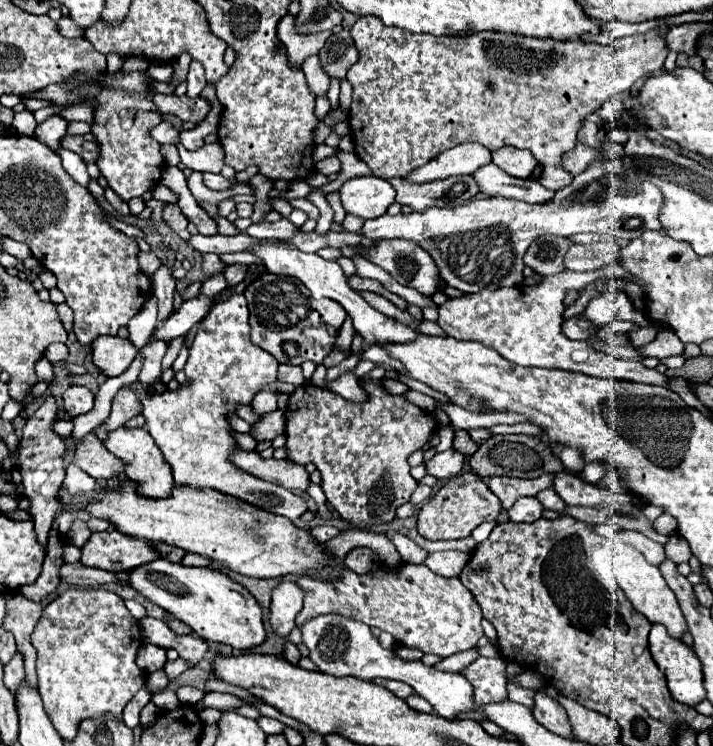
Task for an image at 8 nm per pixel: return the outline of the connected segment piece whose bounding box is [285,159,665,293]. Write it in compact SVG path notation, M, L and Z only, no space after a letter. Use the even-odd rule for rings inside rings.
M607 159L601 165L587 167L581 175L573 179L573 183L565 189L559 189L555 199L543 205L531 205L515 199L487 197L473 199L459 207L433 207L425 211L413 211L409 215L381 215L377 219L367 219L359 233L349 231L329 231L325 235L317 235L315 231L303 233L301 229L293 235L293 239L285 239L287 245L305 251L317 253L323 247L345 247L359 245L363 237L371 241L379 239L413 239L419 243L437 263L441 279L463 291L463 293L479 293L483 289L499 289L499 287L515 287L523 281L523 255L531 241L545 233L553 235L575 235L575 233L599 233L613 237L637 237L643 231L661 231L663 225L659 221L661 213L661 191L649 183L633 177L633 173L625 173L625 167L619 159ZM627 219L641 219L641 227L635 231L625 231L623 225Z

